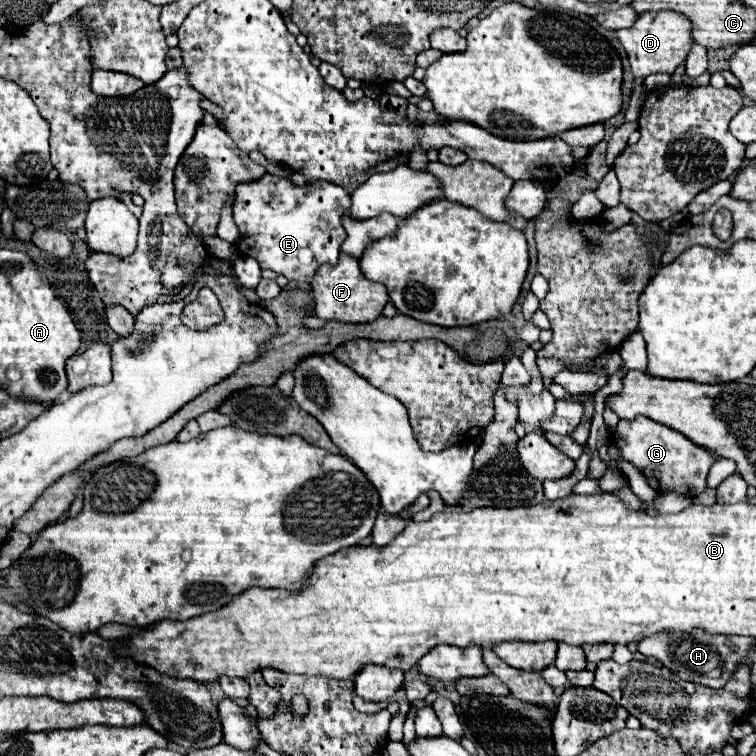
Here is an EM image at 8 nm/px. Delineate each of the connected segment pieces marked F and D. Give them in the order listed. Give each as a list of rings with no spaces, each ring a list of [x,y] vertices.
[[[340,254],[340,260],[334,268],[318,268],[314,280],[312,280],[312,292],[316,302],[316,316],[322,320],[336,320],[336,322],[348,322],[348,324],[366,324],[376,320],[376,316],[382,314],[388,292],[384,284],[372,282],[364,278],[358,260],[352,256]]]
[[[644,12],[640,14],[640,18],[636,20],[632,28],[618,30],[616,36],[628,54],[632,74],[636,78],[658,74],[658,72],[674,74],[674,70],[680,64],[686,64],[686,58],[694,44],[692,22],[686,16],[676,14],[676,12]]]

